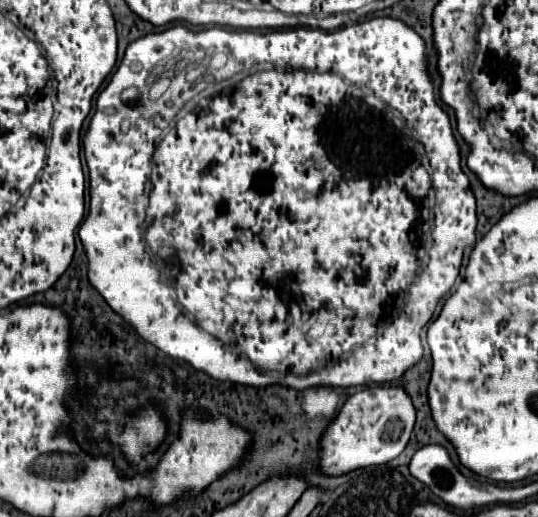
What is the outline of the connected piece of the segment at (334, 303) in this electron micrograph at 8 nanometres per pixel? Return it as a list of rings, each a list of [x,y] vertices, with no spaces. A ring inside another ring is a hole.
[[[375,17],[339,31],[303,27],[269,33],[233,31],[221,27],[191,31],[185,25],[175,25],[161,33],[149,33],[127,47],[119,69],[99,93],[95,113],[83,137],[83,151],[91,179],[91,203],[89,215],[79,227],[79,239],[85,247],[91,285],[145,341],[165,355],[185,361],[217,381],[237,381],[254,387],[277,382],[295,389],[307,389],[317,385],[367,387],[399,379],[409,367],[419,363],[423,355],[419,333],[433,317],[437,303],[451,291],[461,269],[465,247],[475,243],[475,195],[461,169],[461,149],[453,135],[449,113],[435,101],[435,85],[427,67],[425,41],[409,25],[393,17]],[[215,51],[233,55],[241,69],[249,69],[261,61],[285,61],[285,65],[247,75],[229,93],[213,95],[207,101],[207,109],[205,105],[197,105],[193,111],[187,111],[181,119],[177,119],[175,125],[167,127],[169,119],[161,113],[161,103],[149,99],[153,79],[163,73],[167,63],[201,63]],[[431,187],[437,197],[433,215],[423,207]]]

